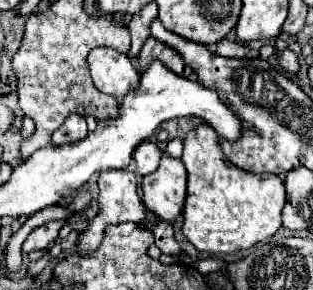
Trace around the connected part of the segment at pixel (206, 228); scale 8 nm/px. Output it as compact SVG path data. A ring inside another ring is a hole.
M201 123L185 137L183 163L187 169L187 197L183 207L183 235L207 253L235 253L269 239L281 227L285 185L271 173L255 175L237 169L221 151L217 133Z

